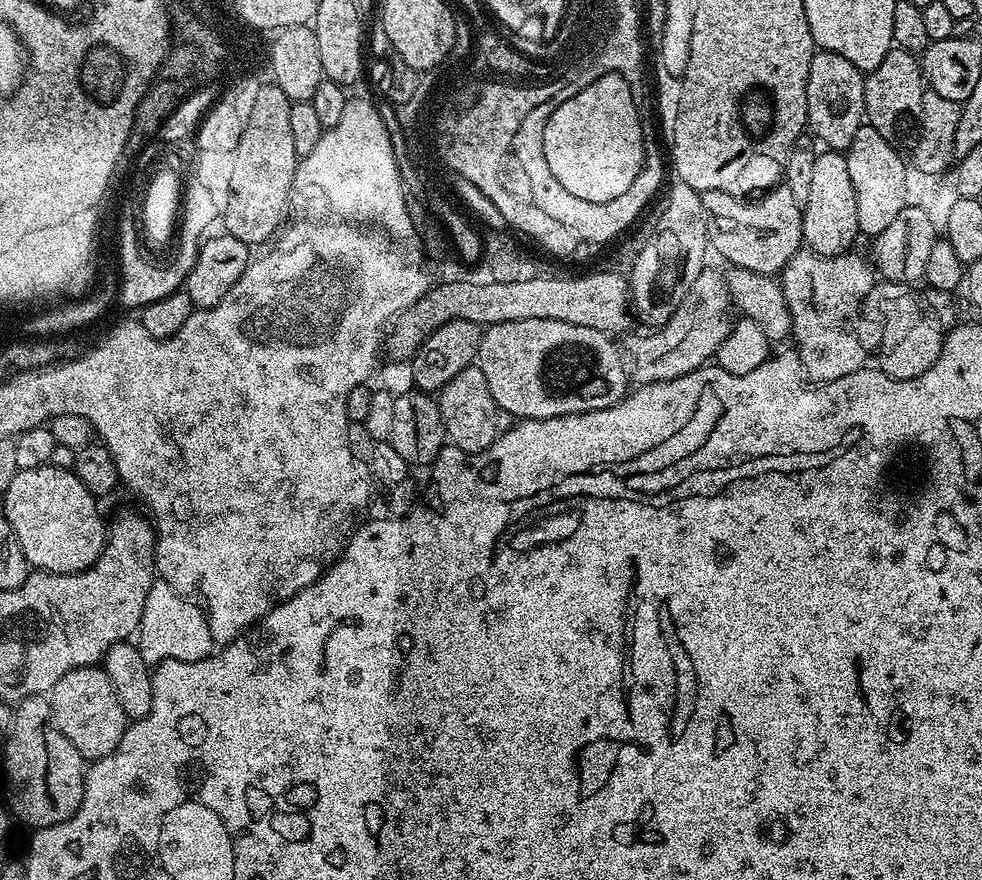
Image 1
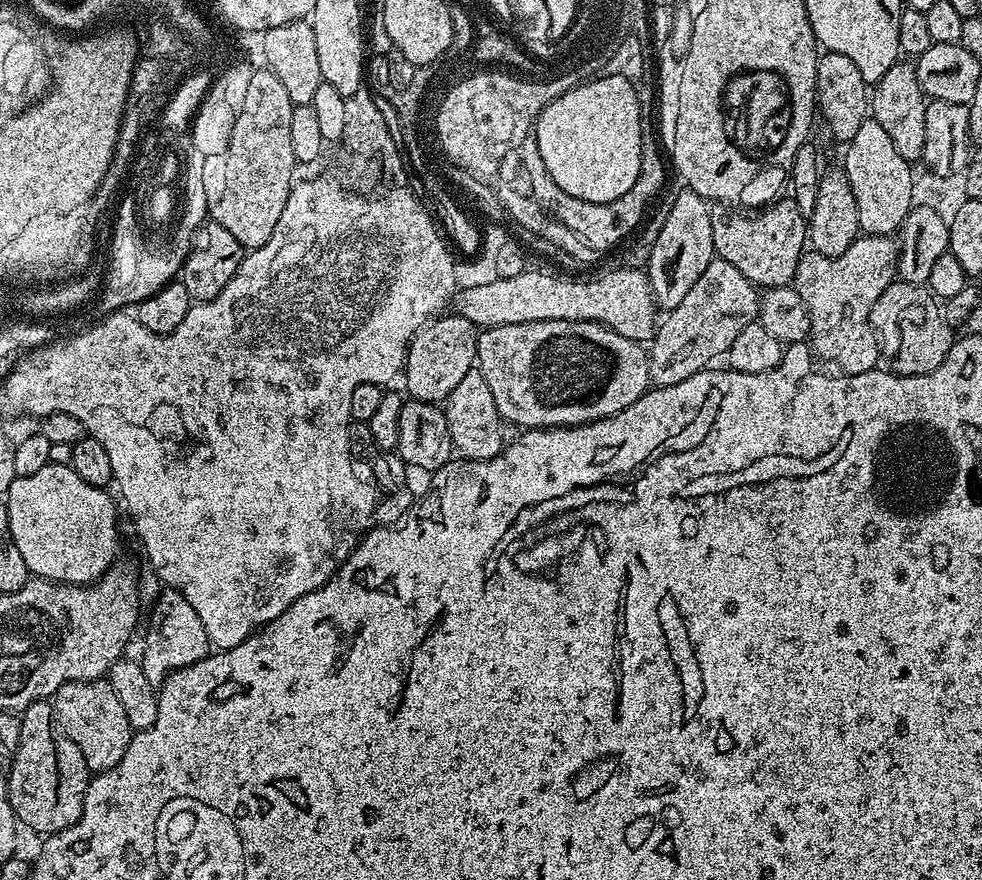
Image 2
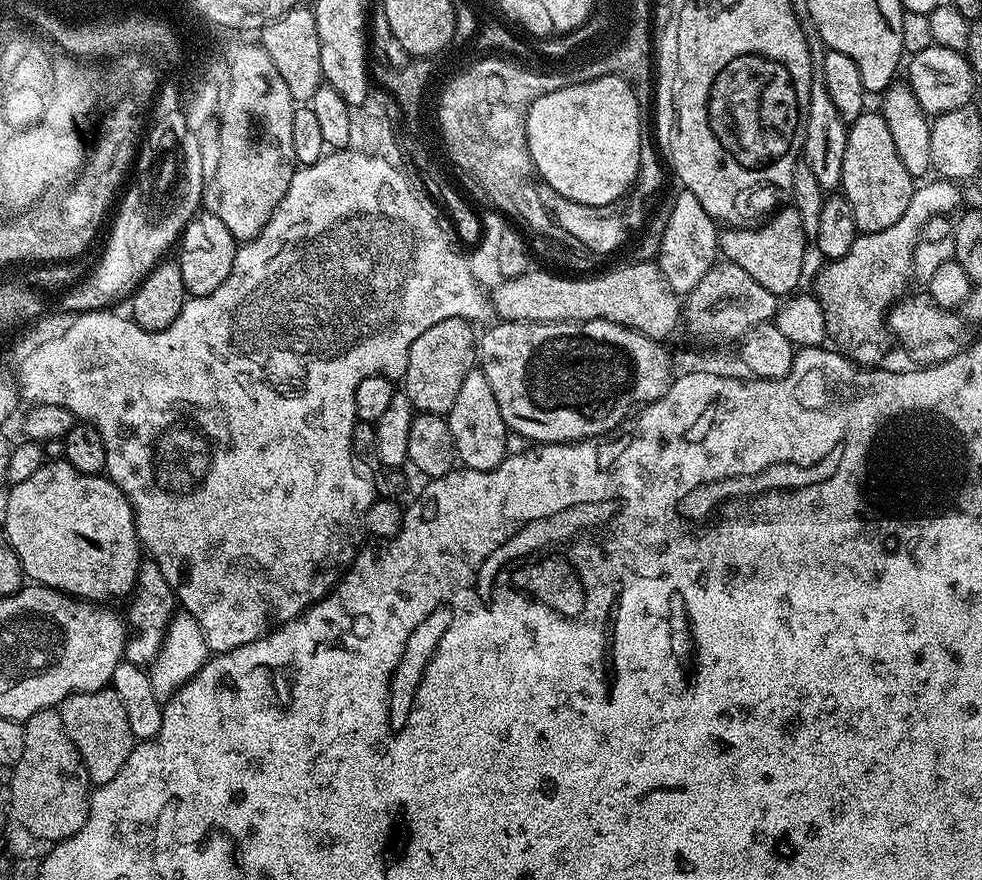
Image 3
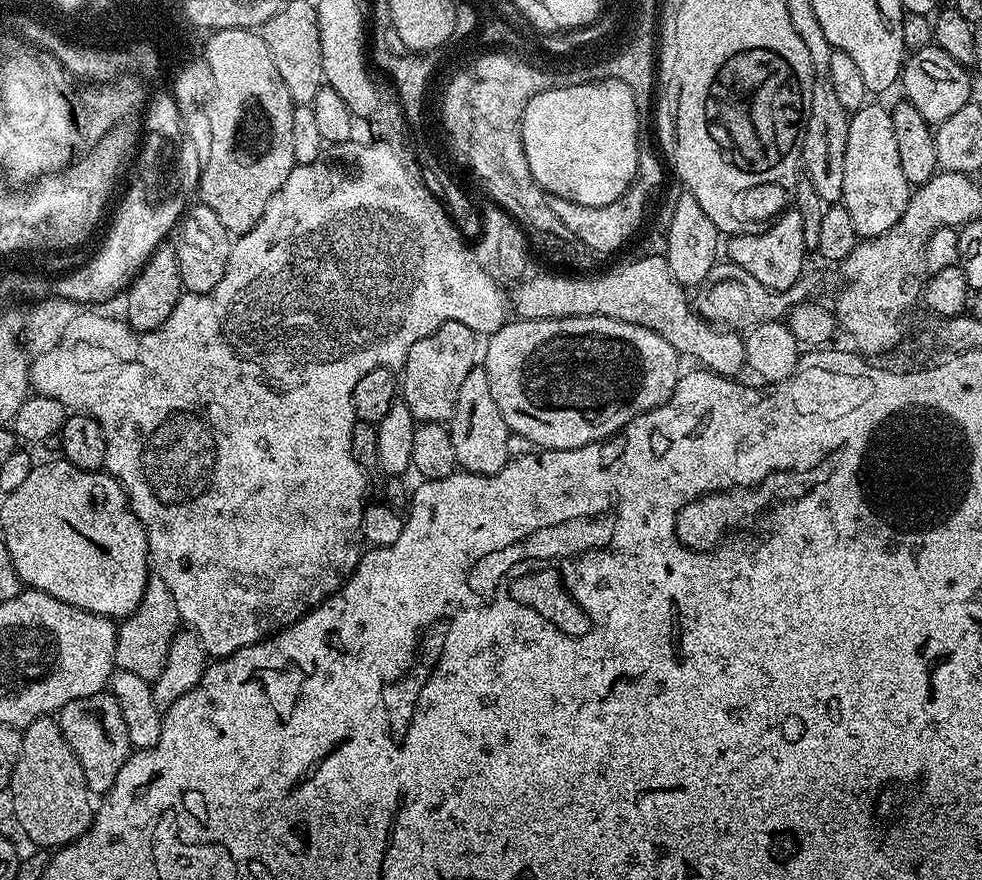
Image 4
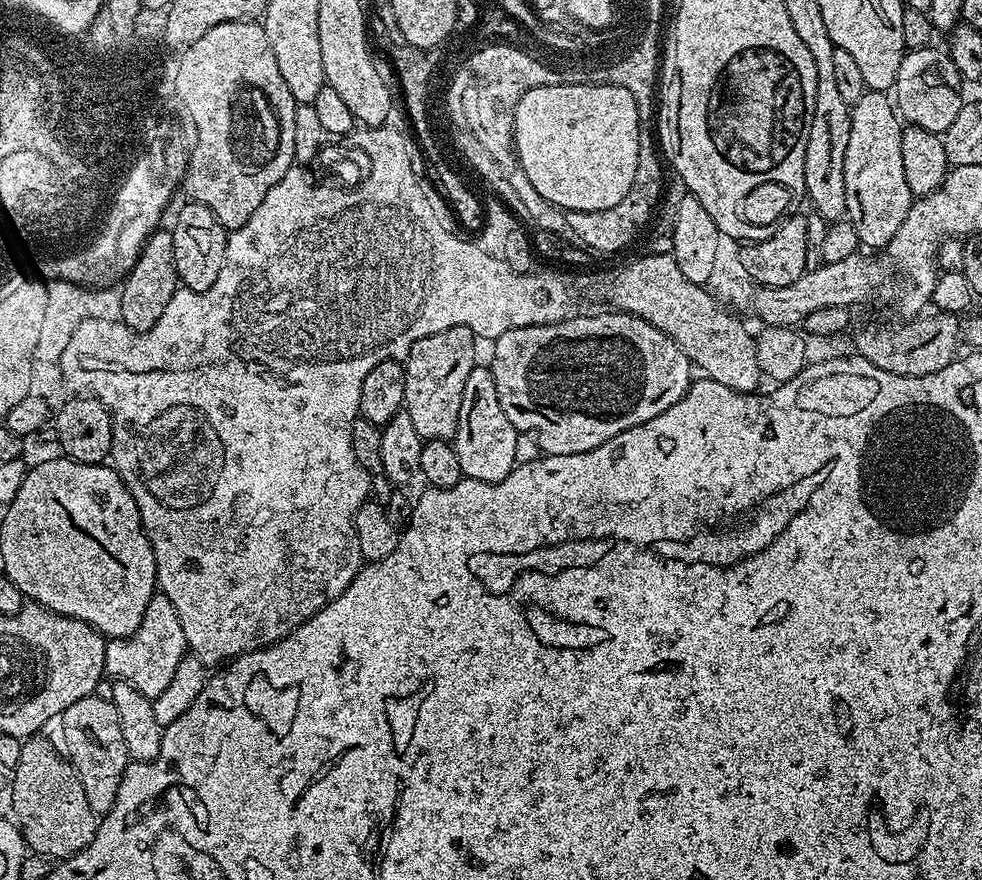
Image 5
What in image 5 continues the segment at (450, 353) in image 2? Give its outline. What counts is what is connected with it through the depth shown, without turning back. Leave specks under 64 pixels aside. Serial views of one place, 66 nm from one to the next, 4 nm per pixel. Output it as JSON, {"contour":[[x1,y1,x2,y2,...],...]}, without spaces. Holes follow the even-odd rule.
{"contour":[[454,326,414,342,408,351,403,361,406,374,403,411,410,414,414,430,418,430,424,440,451,441,455,437,458,414,462,410,462,386,466,386,470,370,478,367,476,344,478,338,470,329]]}

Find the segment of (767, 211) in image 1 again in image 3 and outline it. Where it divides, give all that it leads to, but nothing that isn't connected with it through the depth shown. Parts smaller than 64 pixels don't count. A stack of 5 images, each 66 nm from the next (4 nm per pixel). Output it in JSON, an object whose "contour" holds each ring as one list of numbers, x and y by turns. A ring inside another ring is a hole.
{"contour":[[784,206,759,226,725,227,718,236,718,252,727,263,742,266,742,270,746,270,758,286,766,286,770,294,788,298,797,291,795,288,804,276,804,243,806,237,802,230,802,218,798,218,795,208]]}

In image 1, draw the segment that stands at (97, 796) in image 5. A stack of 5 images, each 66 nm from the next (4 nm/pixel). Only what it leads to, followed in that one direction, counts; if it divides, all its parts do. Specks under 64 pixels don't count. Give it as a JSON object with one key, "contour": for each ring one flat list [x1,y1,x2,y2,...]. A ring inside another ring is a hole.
{"contour":[[100,666,75,668,62,674,62,678,58,678,52,687,50,703,53,725,66,738,70,738,80,755,89,761,101,760,103,756,111,754,130,723,129,717,122,710,122,702,118,702,118,694,108,673]]}

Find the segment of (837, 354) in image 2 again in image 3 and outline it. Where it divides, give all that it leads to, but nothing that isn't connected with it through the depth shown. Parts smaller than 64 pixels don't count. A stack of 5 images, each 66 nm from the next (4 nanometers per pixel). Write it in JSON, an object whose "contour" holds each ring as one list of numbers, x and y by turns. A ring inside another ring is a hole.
{"contour":[[932,178,924,183,928,182,929,184,924,184,921,188,919,185,913,191,910,198,910,206,906,206,906,214,902,214,902,218,898,218,898,222,894,222,894,226,890,226,886,230,865,232,857,235,854,246,850,246,850,250,846,250,846,254,842,258,827,261,823,265,825,268,816,276,814,295,824,311,828,336,830,340,833,340,831,343,843,355,847,356,849,361,855,362,857,365,880,366,872,364,882,363,884,355,888,352,890,333,886,323,886,309,897,298,905,295,906,289,904,287,907,286,908,280,910,281,912,276,912,254,922,226,930,218,955,213,961,207,961,205,959,206,960,192,956,189,959,187,953,181,943,178]]}

